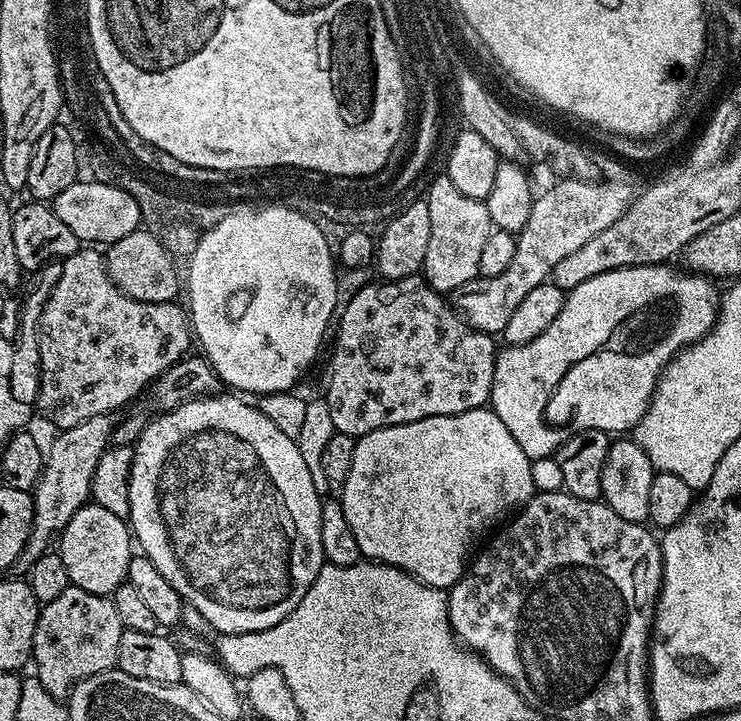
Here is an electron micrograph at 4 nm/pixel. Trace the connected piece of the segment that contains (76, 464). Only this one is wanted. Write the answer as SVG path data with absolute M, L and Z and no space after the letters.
M108 416L81 419L78 426L55 433L52 445L46 448L44 469L36 479L32 492L32 524L40 524L40 536L51 545L54 537L74 518L74 514L89 503L92 479L98 462L114 440L114 422Z

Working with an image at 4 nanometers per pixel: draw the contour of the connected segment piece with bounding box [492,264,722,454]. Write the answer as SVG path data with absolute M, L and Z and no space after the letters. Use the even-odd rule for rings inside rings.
M643 264L608 270L606 274L596 274L594 278L586 278L586 282L572 289L576 293L576 300L580 300L580 304L588 308L588 320L596 320L596 324L612 324L612 320L618 322L609 329L606 338L592 352L568 364L568 368L560 374L560 378L550 390L544 390L544 380L540 380L536 372L508 372L506 376L506 368L493 367L493 397L498 398L504 392L504 398L508 402L522 402L525 398L529 400L524 406L527 412L524 420L530 426L518 420L510 408L499 411L502 422L506 422L506 430L514 434L514 442L518 442L518 446L526 450L541 448L541 453L552 454L580 432L594 429L609 434L624 434L627 433L624 432L627 428L628 431L635 429L639 420L648 413L648 406L656 393L656 384L660 381L661 373L677 353L683 352L688 345L697 344L703 339L715 326L716 318L720 314L722 292L721 289L716 289L715 279L704 274L693 274L691 271L675 272L668 267L672 266ZM656 287L668 287L668 289L658 293L652 292L652 288Z

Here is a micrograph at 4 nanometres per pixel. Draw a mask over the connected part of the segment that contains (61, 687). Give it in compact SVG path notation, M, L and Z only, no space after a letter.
M70 586L54 605L60 616L52 620L51 611L44 610L34 630L31 659L36 660L35 679L54 697L64 698L80 681L91 680L107 673L120 655L120 642L126 629L118 618L115 599L95 596Z

